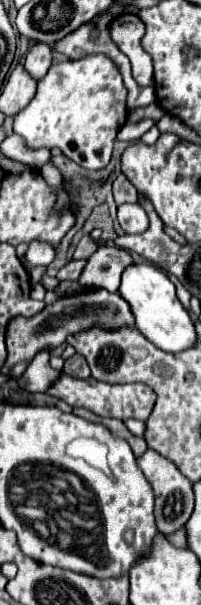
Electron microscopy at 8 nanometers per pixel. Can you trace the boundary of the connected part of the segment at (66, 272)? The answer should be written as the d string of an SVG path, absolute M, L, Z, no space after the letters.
M72 259L68 265L64 265L60 271L58 271L58 279L60 281L78 281L82 269L86 265L86 259Z

